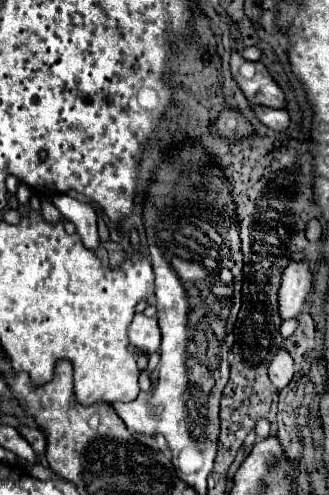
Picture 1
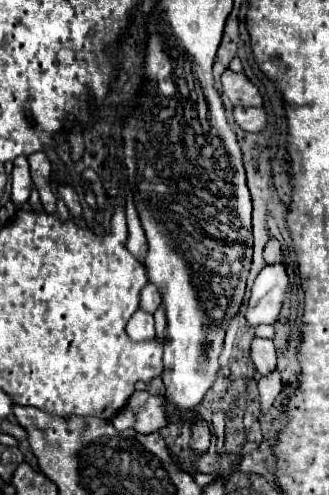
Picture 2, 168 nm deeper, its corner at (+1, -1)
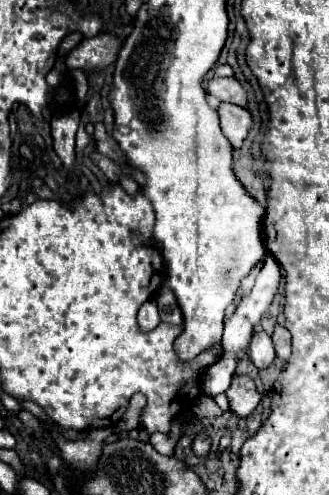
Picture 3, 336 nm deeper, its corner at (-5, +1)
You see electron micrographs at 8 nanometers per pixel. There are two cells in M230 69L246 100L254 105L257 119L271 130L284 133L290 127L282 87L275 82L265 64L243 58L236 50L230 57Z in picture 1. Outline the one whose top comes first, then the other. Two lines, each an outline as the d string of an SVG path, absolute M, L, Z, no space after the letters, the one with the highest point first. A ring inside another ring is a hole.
M233 50L230 69L246 100L249 100L252 105L285 109L286 95L263 62L247 60L242 54Z
M254 105L254 112L259 121L275 132L284 133L290 127L291 120L287 110Z

